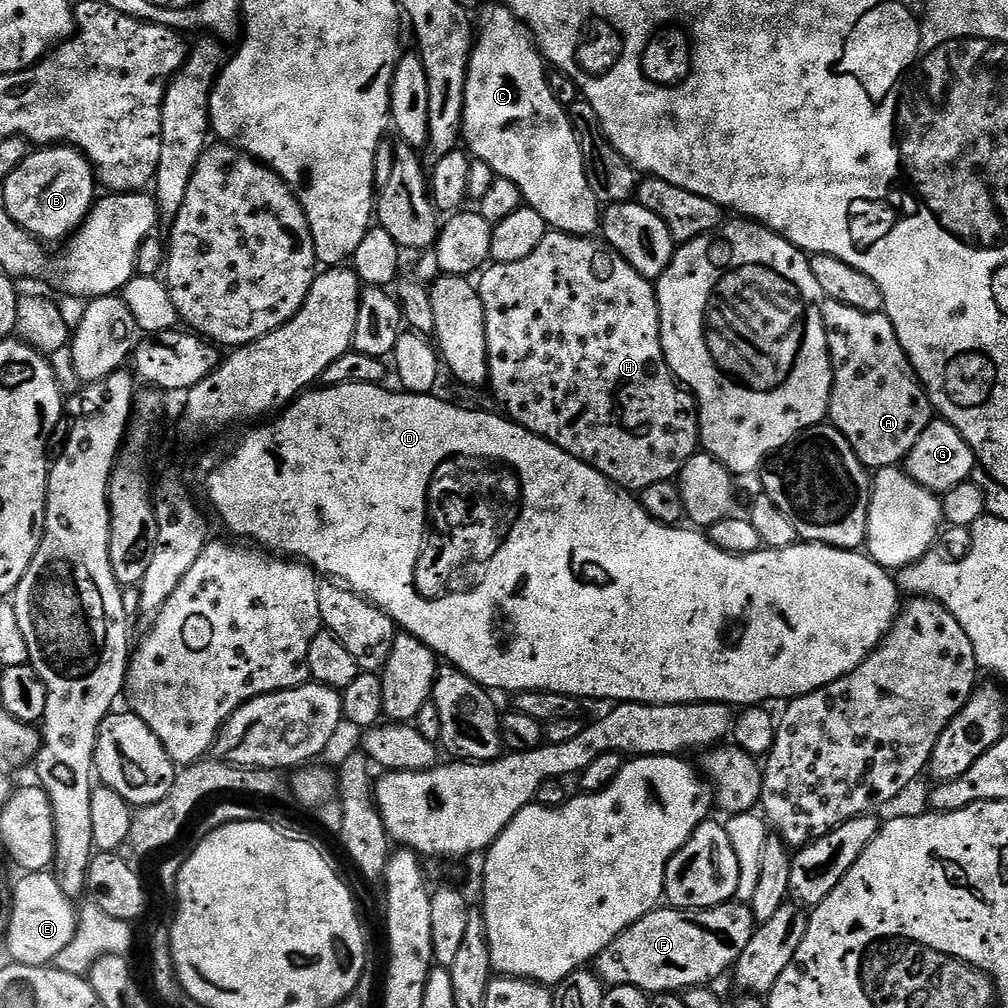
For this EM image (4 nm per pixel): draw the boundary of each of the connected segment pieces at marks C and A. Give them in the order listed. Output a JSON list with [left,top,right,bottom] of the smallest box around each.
[[462,4,602,237],[820,299,934,470]]

